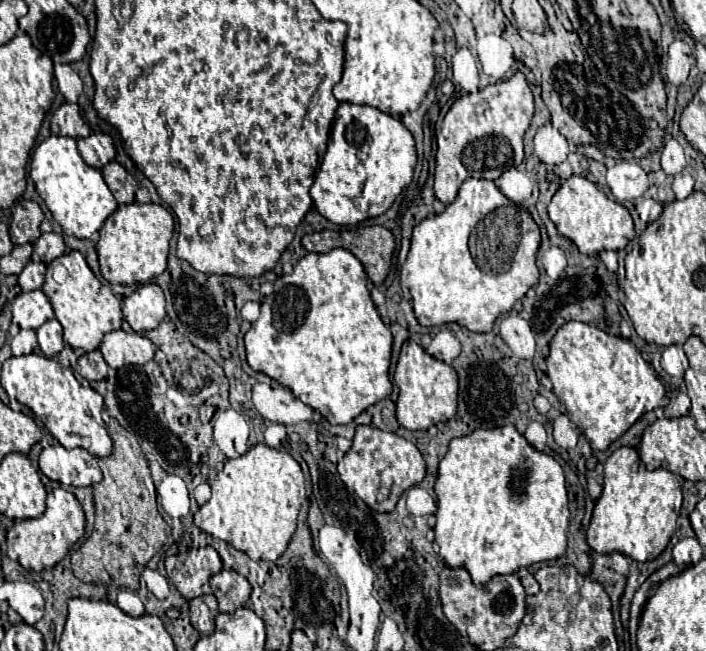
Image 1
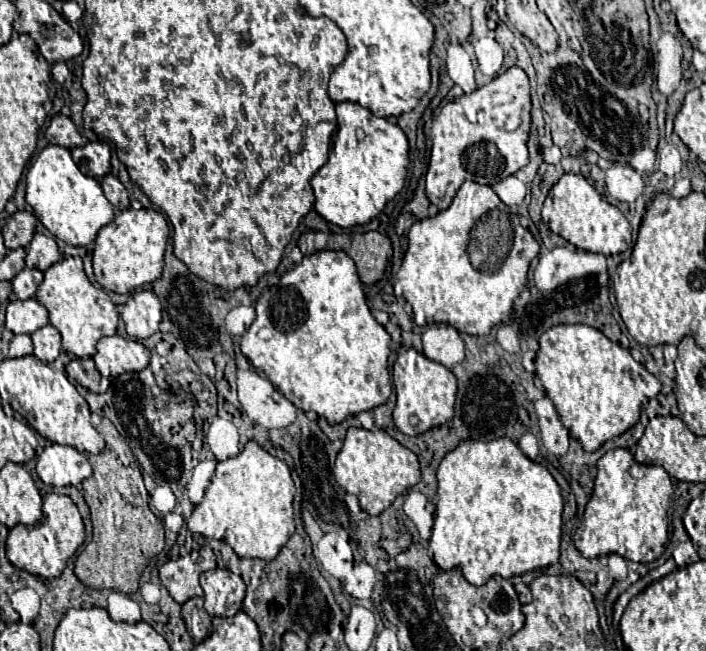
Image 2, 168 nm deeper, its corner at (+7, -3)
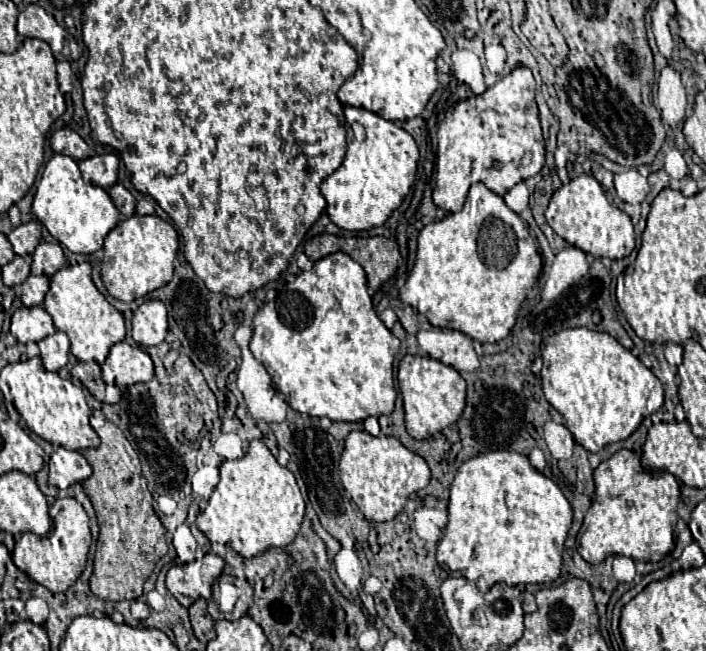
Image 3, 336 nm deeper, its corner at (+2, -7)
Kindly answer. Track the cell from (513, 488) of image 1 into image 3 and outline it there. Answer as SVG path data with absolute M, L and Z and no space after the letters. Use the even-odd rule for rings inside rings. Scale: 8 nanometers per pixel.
M488 451L468 459L458 469L450 487L448 515L450 521L442 541L438 541L436 559L440 567L460 571L464 579L474 581L480 591L488 591L494 583L552 583L560 577L564 541L572 525L572 507L560 487L536 471L526 455L514 451Z

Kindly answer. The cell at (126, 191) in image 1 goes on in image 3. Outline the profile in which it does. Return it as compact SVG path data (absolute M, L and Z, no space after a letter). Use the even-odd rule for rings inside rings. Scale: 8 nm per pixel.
M116 183L114 187L110 187L108 189L108 195L112 197L112 201L114 201L114 205L126 215L126 217L132 217L134 215L134 207L136 207L136 199L132 197L132 193L124 187L124 185L120 185L120 183Z

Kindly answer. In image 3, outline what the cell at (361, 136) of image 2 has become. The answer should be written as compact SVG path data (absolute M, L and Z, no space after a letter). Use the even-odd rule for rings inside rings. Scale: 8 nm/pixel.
M350 105L344 107L344 115L348 129L348 151L342 165L324 179L320 189L328 201L326 211L340 229L364 231L384 225L392 211L400 207L414 186L420 153L412 135L396 123L382 119L372 111ZM352 130L358 130L358 139L354 139Z

